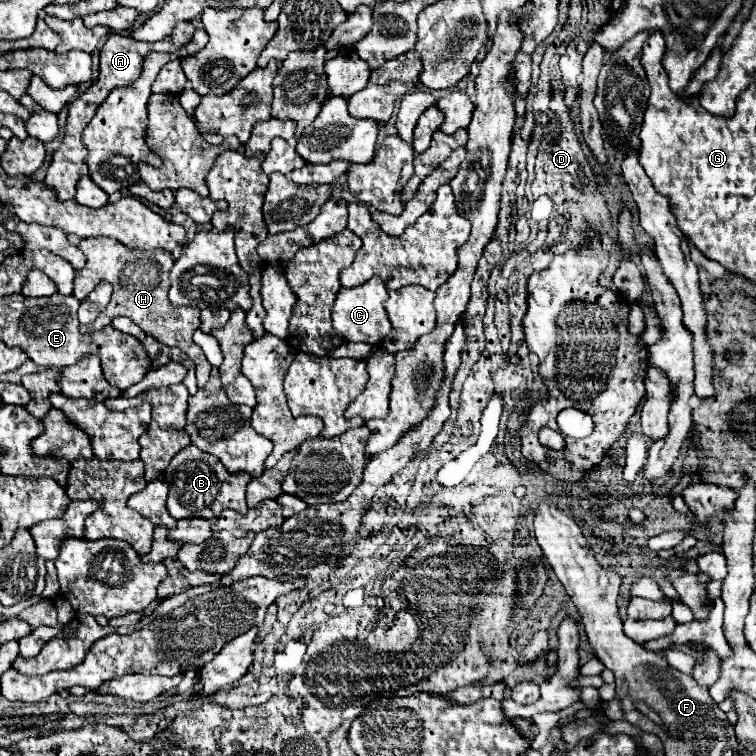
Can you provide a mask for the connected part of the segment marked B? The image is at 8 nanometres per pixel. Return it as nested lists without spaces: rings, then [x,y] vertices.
[[[196,446],[184,448],[178,452],[172,460],[170,466],[164,472],[164,480],[170,486],[168,494],[168,512],[180,520],[180,518],[206,518],[214,522],[222,510],[230,508],[236,512],[246,512],[246,484],[250,482],[248,472],[238,472],[230,474],[224,464],[214,458],[212,454],[206,454],[198,450]]]

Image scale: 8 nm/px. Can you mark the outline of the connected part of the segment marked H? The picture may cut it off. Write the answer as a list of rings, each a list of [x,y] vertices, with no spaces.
[[[86,238],[84,240],[84,254],[86,254],[86,266],[76,274],[74,280],[74,296],[78,300],[84,300],[92,288],[98,282],[110,282],[114,286],[114,294],[106,310],[96,318],[94,324],[80,326],[80,332],[96,332],[108,326],[118,316],[132,318],[144,332],[154,336],[164,346],[176,346],[182,352],[190,356],[190,360],[196,364],[196,380],[198,388],[204,388],[210,376],[210,362],[206,360],[200,346],[194,344],[192,334],[200,328],[200,310],[188,308],[188,306],[172,306],[168,300],[170,290],[170,268],[174,264],[174,258],[170,252],[150,252],[150,250],[130,250],[124,244],[118,244],[118,240],[110,238]]]

